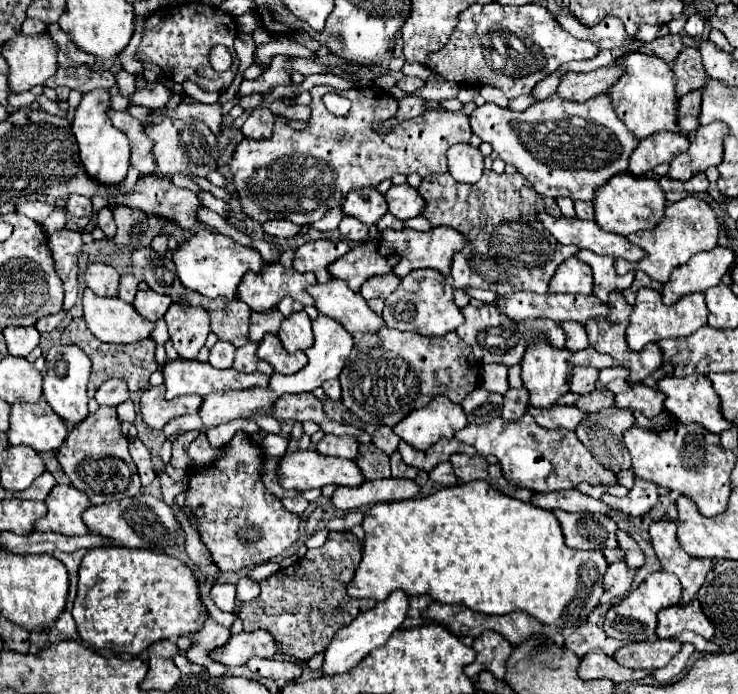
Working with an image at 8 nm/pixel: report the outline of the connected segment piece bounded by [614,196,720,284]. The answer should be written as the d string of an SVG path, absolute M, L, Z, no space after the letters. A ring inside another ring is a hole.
M688 196L684 200L668 204L664 210L664 218L652 230L628 234L628 240L646 252L646 256L640 262L626 262L624 258L616 258L614 266L616 266L618 274L626 274L630 270L642 270L652 280L658 280L664 284L664 282L668 282L672 270L686 264L696 252L712 250L718 244L718 232L720 232L720 228L718 228L714 210L704 200Z

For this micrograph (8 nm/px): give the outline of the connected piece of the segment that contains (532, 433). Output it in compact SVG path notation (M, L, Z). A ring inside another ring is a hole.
M528 412L518 422L504 422L502 418L494 418L492 422L480 426L468 424L466 428L458 430L454 438L474 446L480 456L488 456L488 454L496 456L502 464L508 482L530 488L534 492L568 490L574 488L578 482L588 482L594 486L616 482L614 474L592 458L592 454L584 448L584 444L576 438L572 430L564 430L564 428L546 430L538 426Z

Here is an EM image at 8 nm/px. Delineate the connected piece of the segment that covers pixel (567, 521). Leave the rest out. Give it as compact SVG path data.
M552 510L562 526L566 546L582 550L618 548L616 522L604 514L570 514L564 510Z

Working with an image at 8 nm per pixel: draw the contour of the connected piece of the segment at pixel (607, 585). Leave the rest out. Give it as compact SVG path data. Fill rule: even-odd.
M614 562L606 570L602 586L610 596L622 598L624 594L630 592L632 580L634 580L634 570L630 570L624 562Z

